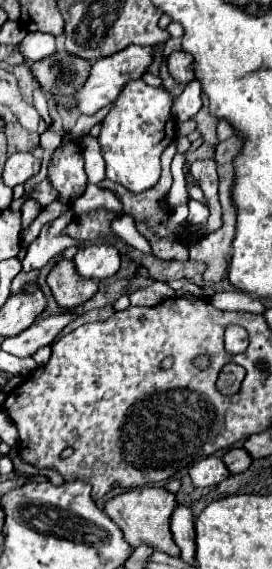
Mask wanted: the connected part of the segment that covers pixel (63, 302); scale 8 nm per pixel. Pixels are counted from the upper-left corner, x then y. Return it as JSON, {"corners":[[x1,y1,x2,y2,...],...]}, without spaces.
{"corners":[[58,258,48,274,48,286,62,308,78,308,98,292,98,284,90,278,82,278,76,266,68,258]]}

